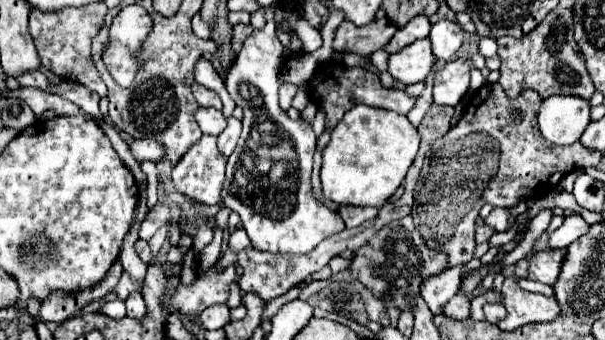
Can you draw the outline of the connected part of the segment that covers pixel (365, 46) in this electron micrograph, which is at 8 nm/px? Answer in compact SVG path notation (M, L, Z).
M387 18L373 20L371 24L367 24L367 28L353 26L353 22L343 22L337 28L337 34L333 40L333 50L337 54L353 52L353 54L361 54L361 56L365 56L365 54L371 56L371 52L383 48L393 38L395 32L397 32L397 28Z

